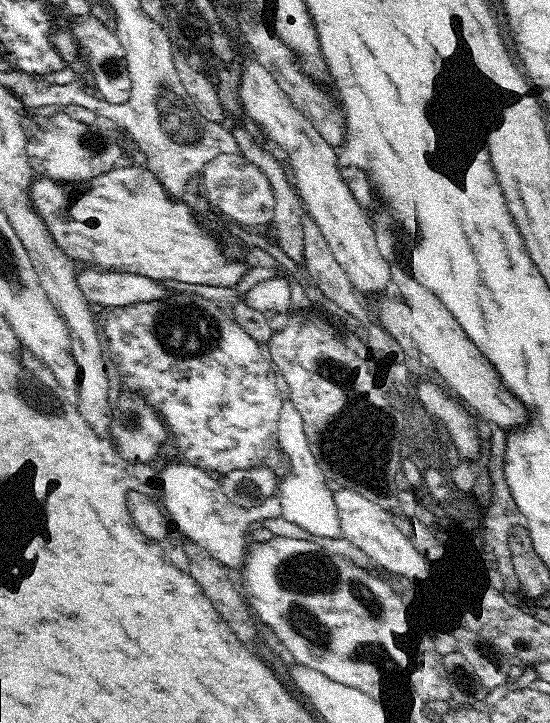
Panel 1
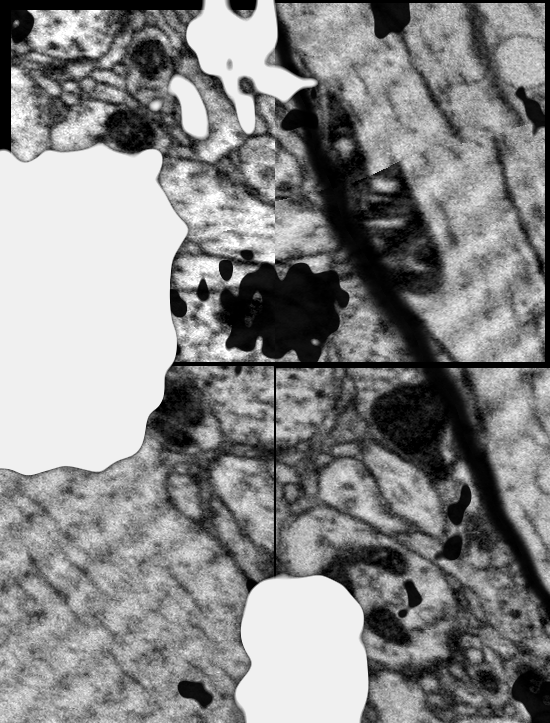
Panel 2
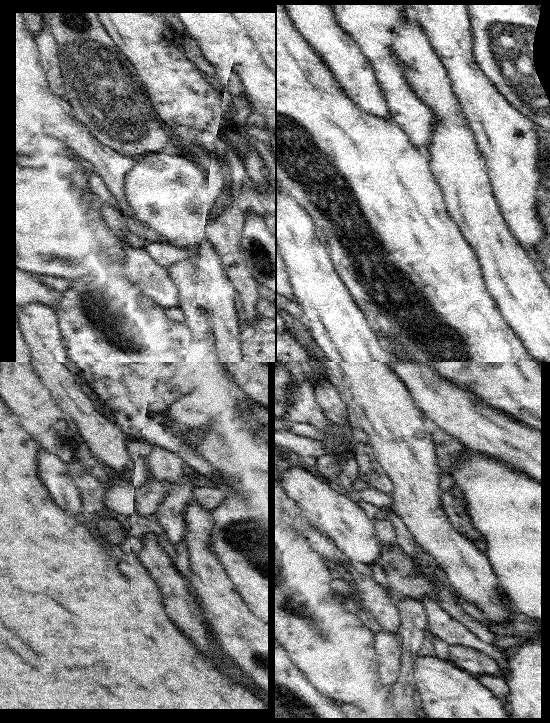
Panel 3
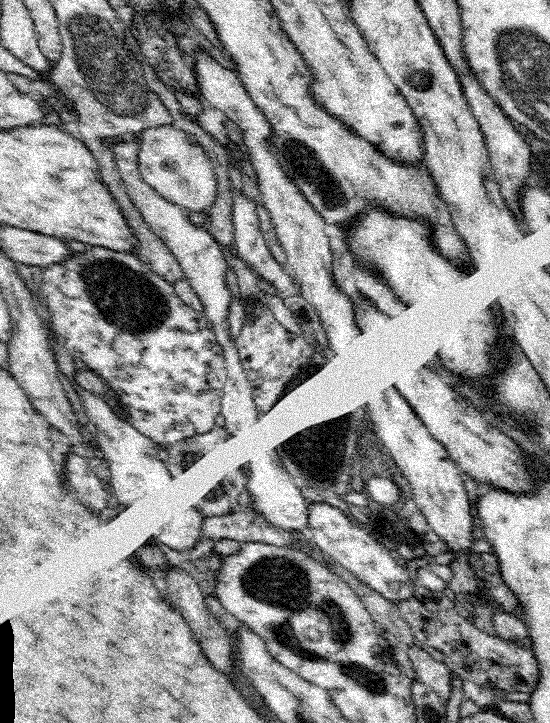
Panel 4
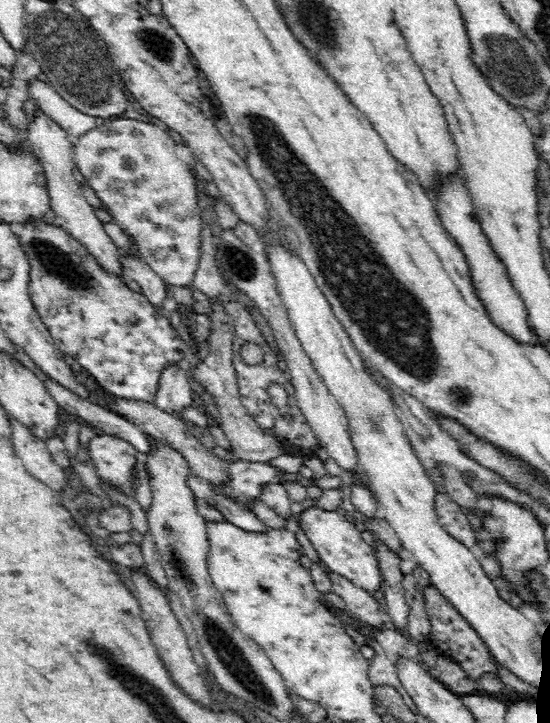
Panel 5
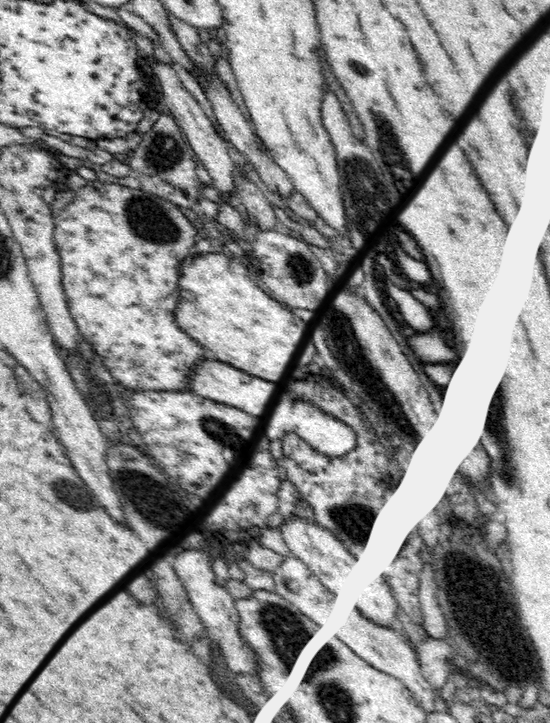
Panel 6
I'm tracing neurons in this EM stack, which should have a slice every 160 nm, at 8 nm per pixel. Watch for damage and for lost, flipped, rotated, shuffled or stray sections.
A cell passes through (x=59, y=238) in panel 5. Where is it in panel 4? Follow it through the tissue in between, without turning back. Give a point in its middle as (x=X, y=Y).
(x=121, y=320)

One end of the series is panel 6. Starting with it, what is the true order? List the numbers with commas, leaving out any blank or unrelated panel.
6, 2, 1, 4, 3, 5

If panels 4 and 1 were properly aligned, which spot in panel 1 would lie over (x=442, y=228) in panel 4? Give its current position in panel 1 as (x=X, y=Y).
(x=482, y=218)

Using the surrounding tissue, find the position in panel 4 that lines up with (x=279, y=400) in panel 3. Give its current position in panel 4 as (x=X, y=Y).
(x=300, y=441)

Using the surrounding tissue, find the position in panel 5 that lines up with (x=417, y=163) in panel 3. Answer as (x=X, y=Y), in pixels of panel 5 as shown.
(x=418, y=180)

